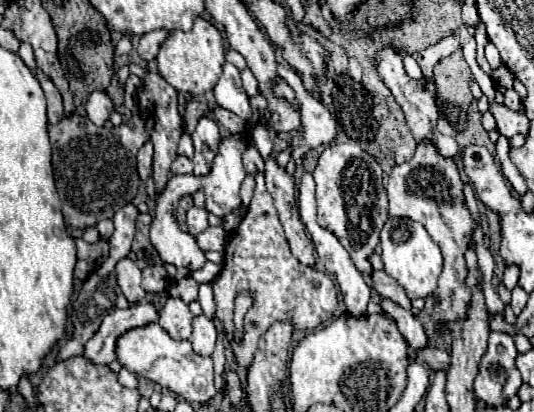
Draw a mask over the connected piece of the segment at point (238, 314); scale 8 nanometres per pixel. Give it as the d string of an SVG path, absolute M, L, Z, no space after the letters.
M245 293L245 295L239 295L235 299L235 337L241 339L241 325L243 325L243 315L245 311L249 309L249 303L251 303L251 295Z

